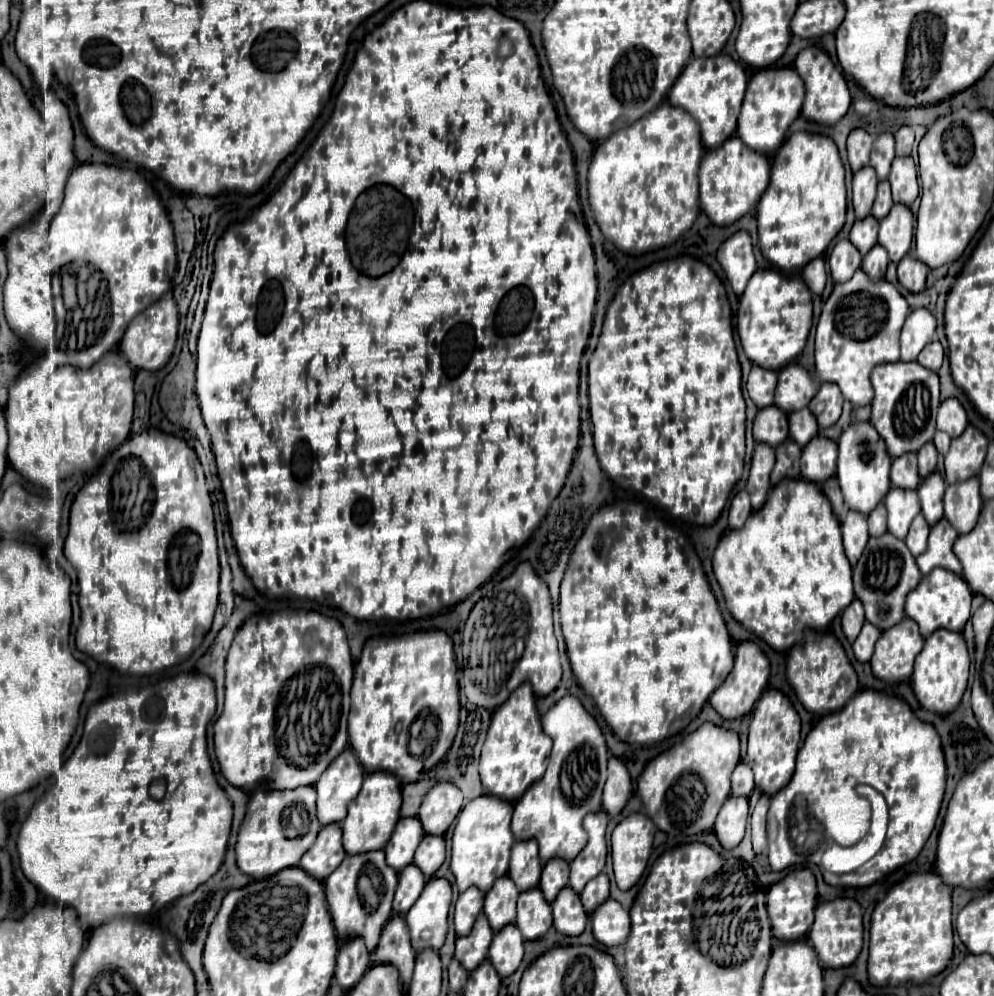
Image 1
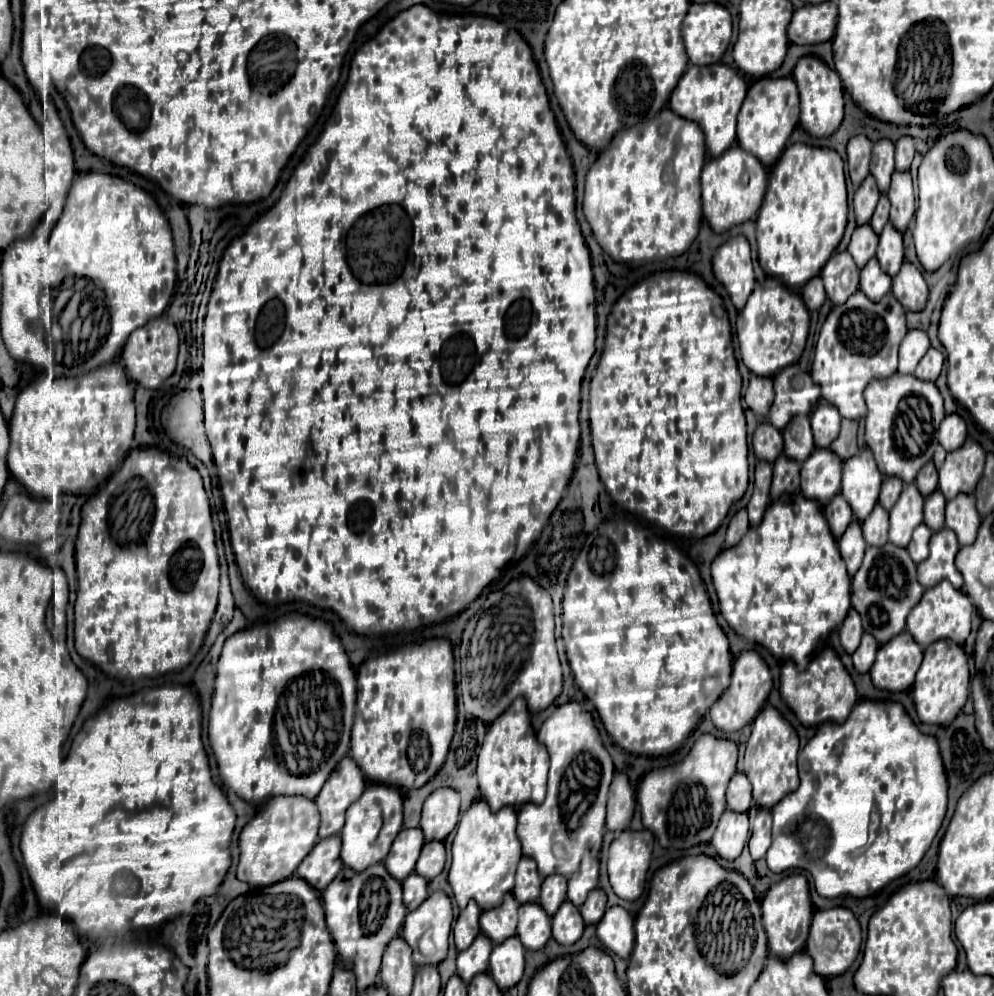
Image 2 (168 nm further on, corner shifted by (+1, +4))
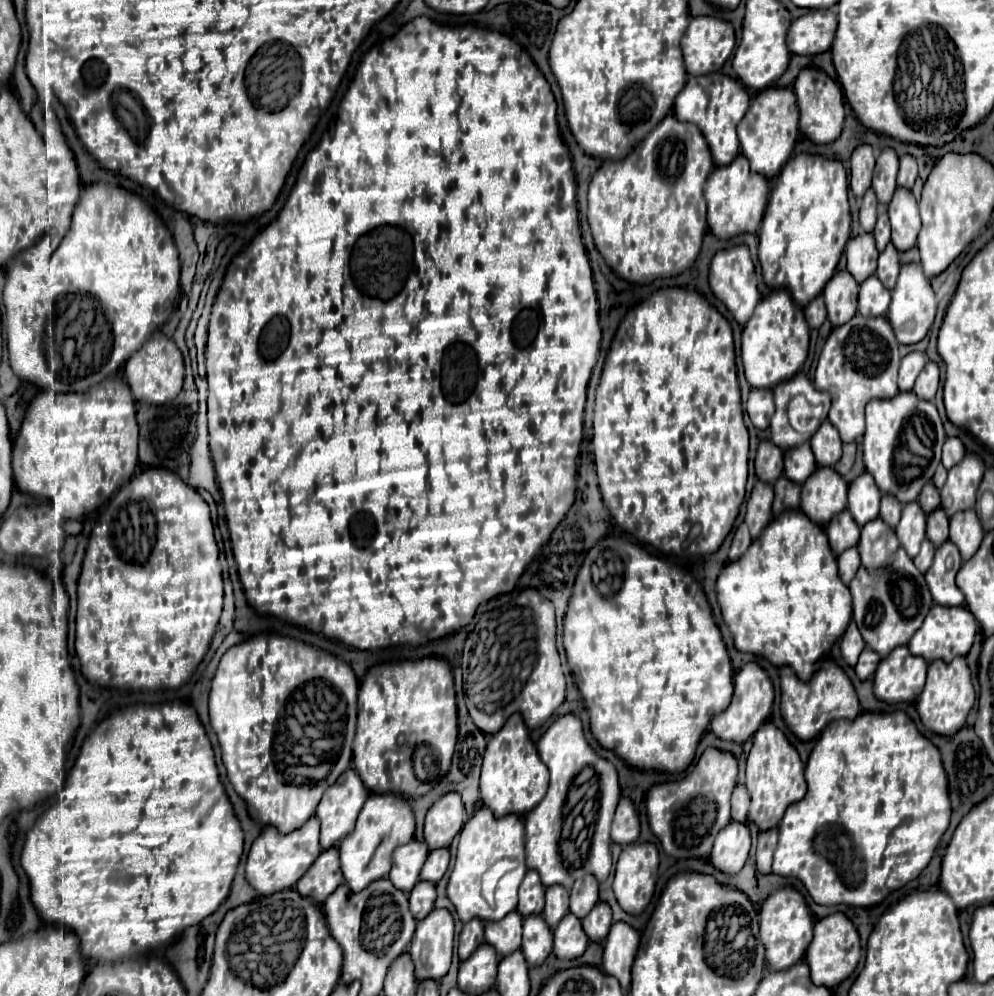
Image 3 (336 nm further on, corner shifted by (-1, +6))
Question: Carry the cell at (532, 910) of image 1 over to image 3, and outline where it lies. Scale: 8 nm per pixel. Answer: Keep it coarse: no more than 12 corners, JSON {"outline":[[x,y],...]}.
{"outline":[[542,916],[524,918],[524,958],[540,966],[552,952],[552,930]]}

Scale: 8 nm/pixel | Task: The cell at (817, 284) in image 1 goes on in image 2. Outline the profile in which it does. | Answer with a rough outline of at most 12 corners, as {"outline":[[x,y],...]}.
{"outline":[[810,278],[800,294],[808,310],[826,300],[822,278]]}

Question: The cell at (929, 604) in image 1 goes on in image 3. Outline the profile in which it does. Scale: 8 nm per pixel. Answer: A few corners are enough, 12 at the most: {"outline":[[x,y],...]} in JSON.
{"outline":[[934,604],[908,648],[928,664],[972,648],[968,608]]}

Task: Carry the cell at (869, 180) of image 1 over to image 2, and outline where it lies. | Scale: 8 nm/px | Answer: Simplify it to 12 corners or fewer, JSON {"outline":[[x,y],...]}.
{"outline":[[868,174],[854,194],[858,224],[870,222],[880,190]]}

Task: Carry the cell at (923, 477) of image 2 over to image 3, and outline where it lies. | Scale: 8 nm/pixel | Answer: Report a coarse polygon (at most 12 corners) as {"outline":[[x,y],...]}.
{"outline":[[932,482],[920,492],[924,514],[938,510],[940,492]]}

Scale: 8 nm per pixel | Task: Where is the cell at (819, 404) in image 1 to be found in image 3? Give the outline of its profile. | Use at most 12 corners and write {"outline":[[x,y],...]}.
{"outline":[[830,422],[812,436],[810,446],[820,468],[842,458],[842,442]]}

